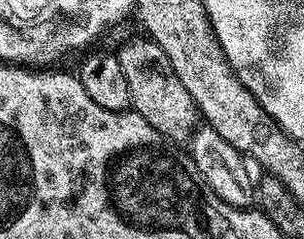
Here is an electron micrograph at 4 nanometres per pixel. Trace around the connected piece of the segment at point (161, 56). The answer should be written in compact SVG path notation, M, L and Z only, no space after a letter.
M149 37L142 39L130 39L122 48L116 51L120 63L121 72L128 81L128 93L130 94L130 107L152 129L156 129L161 135L175 141L189 140L192 134L192 122L190 119L199 118L198 108L192 101L192 93L184 89L180 77L172 69L172 61L168 61L168 53L156 45L156 41Z

